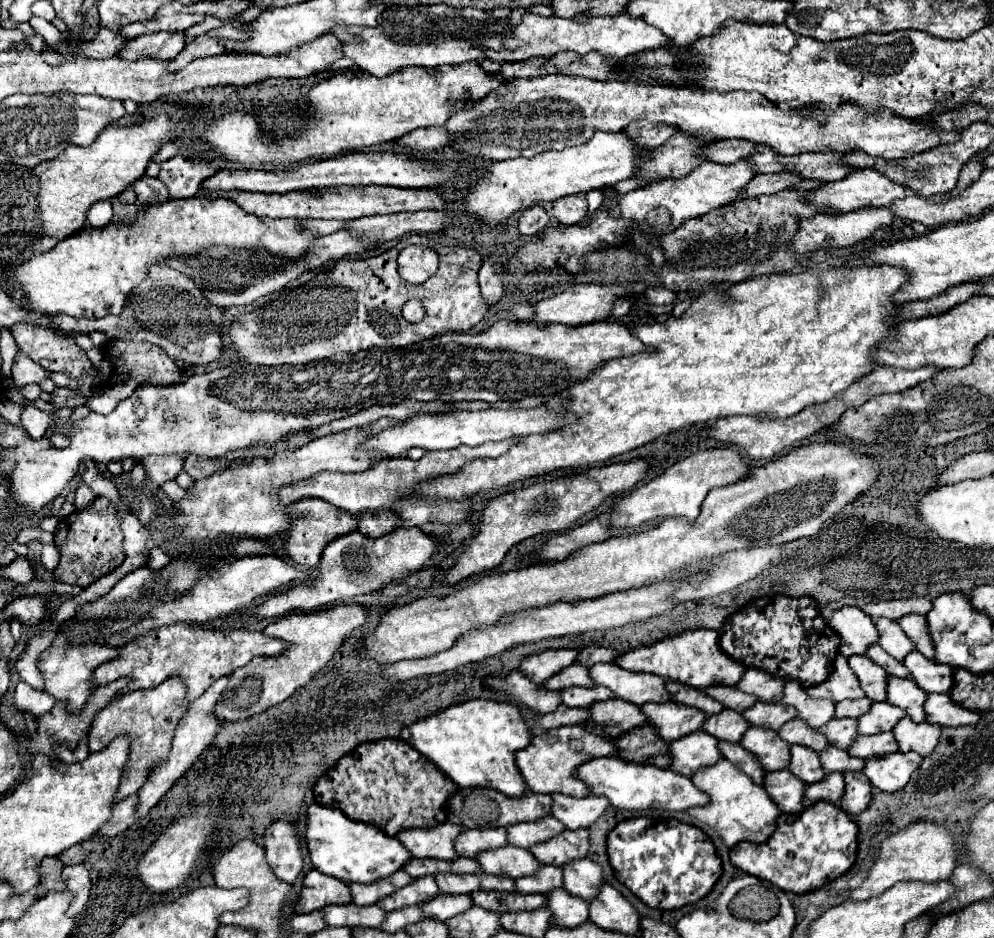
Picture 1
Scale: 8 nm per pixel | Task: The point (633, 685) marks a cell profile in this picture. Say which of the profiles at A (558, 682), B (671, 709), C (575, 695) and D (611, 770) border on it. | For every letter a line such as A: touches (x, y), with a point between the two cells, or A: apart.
A: touches (591, 677)
B: touches (655, 702)
C: touches (608, 688)
D: apart

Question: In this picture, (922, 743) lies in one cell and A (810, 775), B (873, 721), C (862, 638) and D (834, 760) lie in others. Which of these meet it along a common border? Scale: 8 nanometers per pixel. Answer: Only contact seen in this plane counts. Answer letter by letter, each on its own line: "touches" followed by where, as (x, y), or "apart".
A: apart
B: touches (898, 721)
C: apart
D: apart

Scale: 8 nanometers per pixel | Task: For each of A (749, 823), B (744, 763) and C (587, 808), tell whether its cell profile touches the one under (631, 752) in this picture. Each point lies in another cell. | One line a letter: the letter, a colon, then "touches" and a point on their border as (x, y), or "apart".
A: apart
B: apart
C: apart

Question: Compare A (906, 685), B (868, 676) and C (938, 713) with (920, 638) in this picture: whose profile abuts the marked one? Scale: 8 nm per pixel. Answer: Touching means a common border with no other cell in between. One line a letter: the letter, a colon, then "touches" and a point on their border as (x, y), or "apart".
A: apart
B: apart
C: apart

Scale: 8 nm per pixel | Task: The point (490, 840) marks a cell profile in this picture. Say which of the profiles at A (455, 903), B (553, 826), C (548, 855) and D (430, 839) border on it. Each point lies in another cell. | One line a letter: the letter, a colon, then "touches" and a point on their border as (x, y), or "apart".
A: apart
B: touches (506, 836)
C: apart
D: touches (455, 842)

